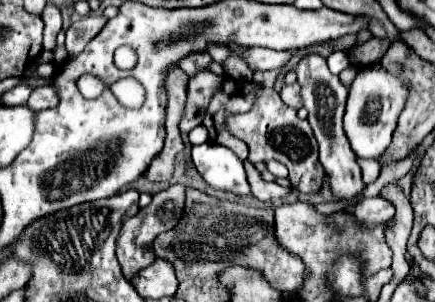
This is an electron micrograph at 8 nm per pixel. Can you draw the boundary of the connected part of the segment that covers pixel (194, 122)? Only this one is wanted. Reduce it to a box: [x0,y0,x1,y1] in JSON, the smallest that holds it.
[181,70,221,132]

